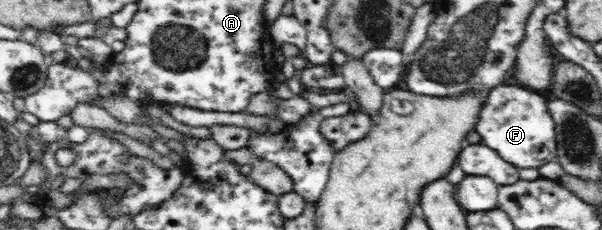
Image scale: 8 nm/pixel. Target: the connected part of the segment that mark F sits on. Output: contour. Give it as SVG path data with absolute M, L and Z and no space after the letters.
M503 84L492 88L475 128L485 146L497 150L503 160L517 168L539 168L556 160L555 121L547 112L547 100L527 88Z

